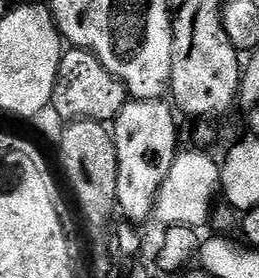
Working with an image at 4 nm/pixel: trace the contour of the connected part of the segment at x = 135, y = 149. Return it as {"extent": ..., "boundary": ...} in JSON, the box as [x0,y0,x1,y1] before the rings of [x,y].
{"extent":[113,100,179,223],"boundary":[[[128,100],[125,107],[113,122],[113,136],[117,147],[117,191],[115,199],[120,214],[124,213],[126,220],[131,223],[150,218],[155,211],[155,200],[161,191],[161,183],[165,183],[165,175],[169,175],[169,167],[173,167],[179,145],[179,129],[175,126],[176,114],[166,100],[136,101]]]}

